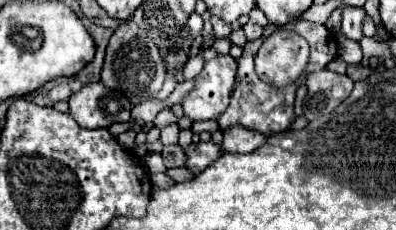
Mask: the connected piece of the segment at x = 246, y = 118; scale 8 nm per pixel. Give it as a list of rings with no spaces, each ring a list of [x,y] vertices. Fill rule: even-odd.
[[[263,37],[257,41],[247,41],[247,45],[243,47],[243,57],[237,61],[239,69],[237,69],[237,81],[235,81],[235,87],[231,93],[231,103],[229,103],[227,111],[217,119],[221,131],[241,125],[241,127],[257,131],[261,135],[273,135],[273,133],[287,131],[291,127],[291,123],[295,121],[293,101],[295,101],[297,83],[287,85],[287,87],[271,87],[271,85],[263,83],[253,69],[253,57],[255,57],[257,49],[261,47],[261,43],[263,43]]]

